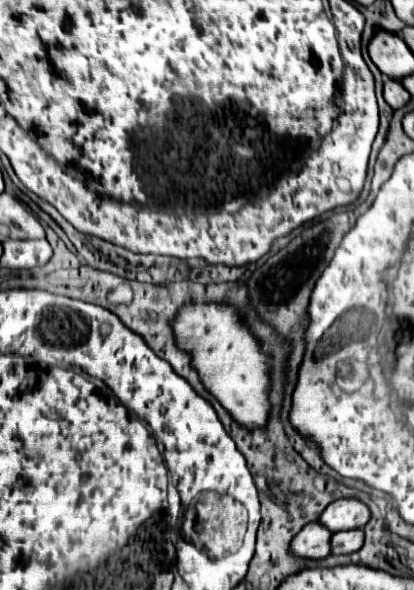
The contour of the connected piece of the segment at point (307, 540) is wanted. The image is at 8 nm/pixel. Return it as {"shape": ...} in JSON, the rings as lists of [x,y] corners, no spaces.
{"shape":[[[313,522],[295,534],[289,544],[289,554],[299,558],[323,560],[329,556],[329,538],[331,532],[325,530],[325,526],[321,526],[319,522]]]}

